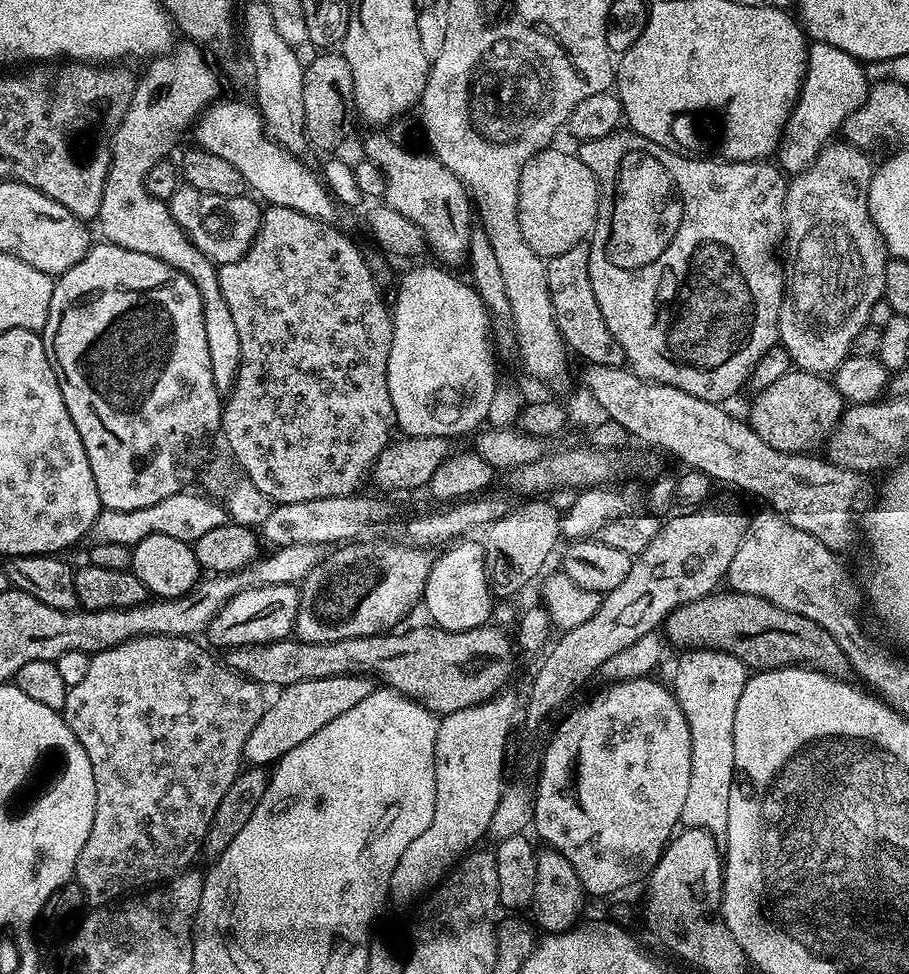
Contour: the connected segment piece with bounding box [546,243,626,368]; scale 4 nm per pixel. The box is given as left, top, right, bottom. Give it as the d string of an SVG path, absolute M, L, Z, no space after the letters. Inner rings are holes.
M588 244L570 246L566 254L558 254L547 261L546 282L550 286L550 302L554 306L556 325L562 334L565 345L576 352L588 364L598 366L625 367L626 361L622 346L610 334L598 298L594 298L594 286L590 286L590 250Z

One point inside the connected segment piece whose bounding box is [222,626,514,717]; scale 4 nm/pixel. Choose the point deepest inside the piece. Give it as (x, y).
(438, 668)

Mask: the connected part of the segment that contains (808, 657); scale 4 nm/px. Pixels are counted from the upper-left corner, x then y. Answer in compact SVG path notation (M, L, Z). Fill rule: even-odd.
M720 590L701 600L683 604L668 615L667 628L667 641L671 645L677 644L680 650L689 646L711 646L732 653L752 670L807 666L837 678L847 677L852 672L852 664L842 646L838 646L818 622L782 610L782 606L774 606L774 602L766 602L766 598L754 594Z

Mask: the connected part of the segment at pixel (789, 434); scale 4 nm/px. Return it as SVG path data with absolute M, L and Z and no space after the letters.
M789 370L776 382L755 393L756 401L746 415L747 423L774 450L812 454L820 443L829 439L830 433L843 416L846 401L838 394L831 379L814 372Z

